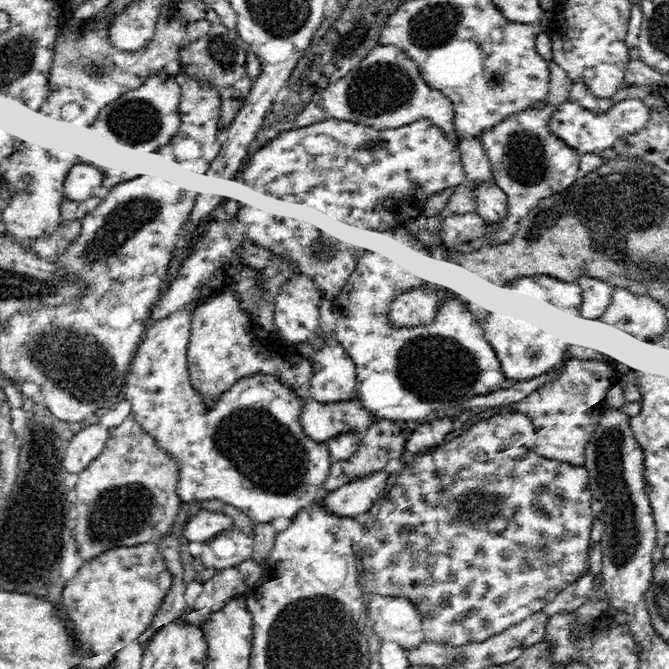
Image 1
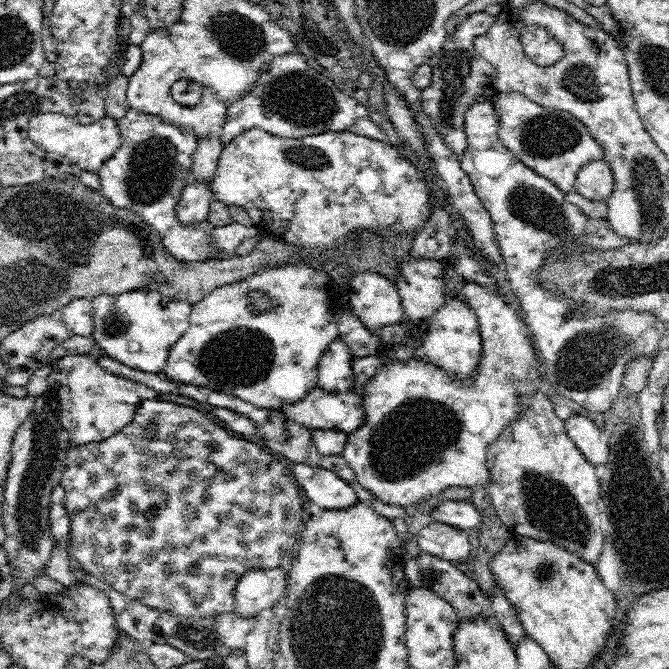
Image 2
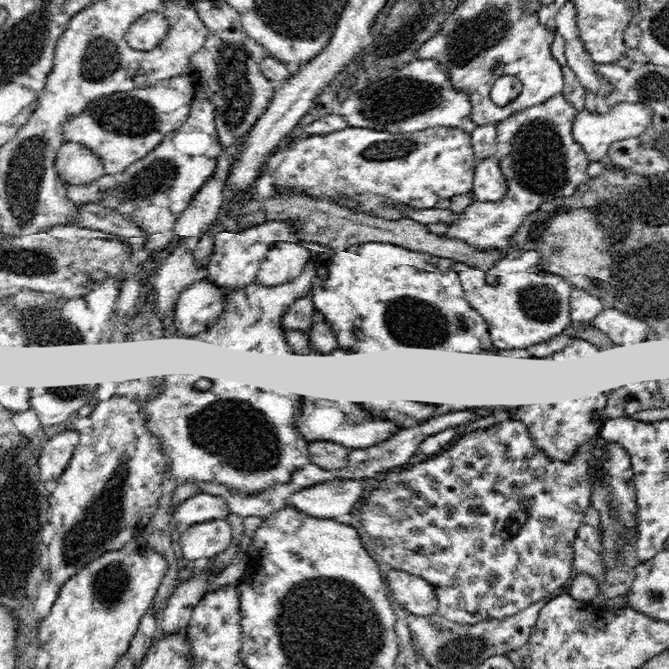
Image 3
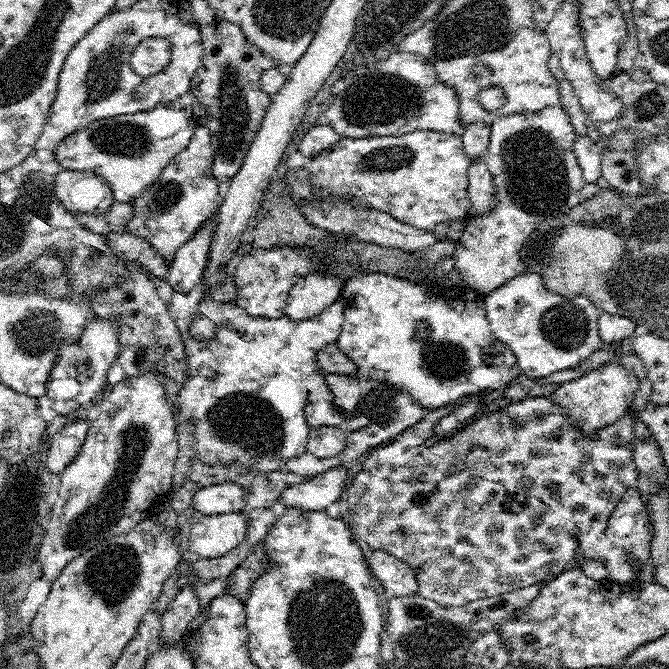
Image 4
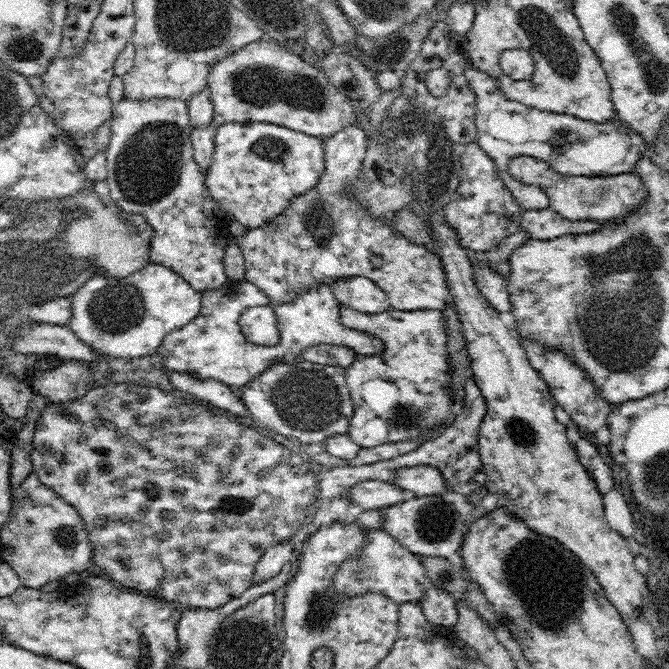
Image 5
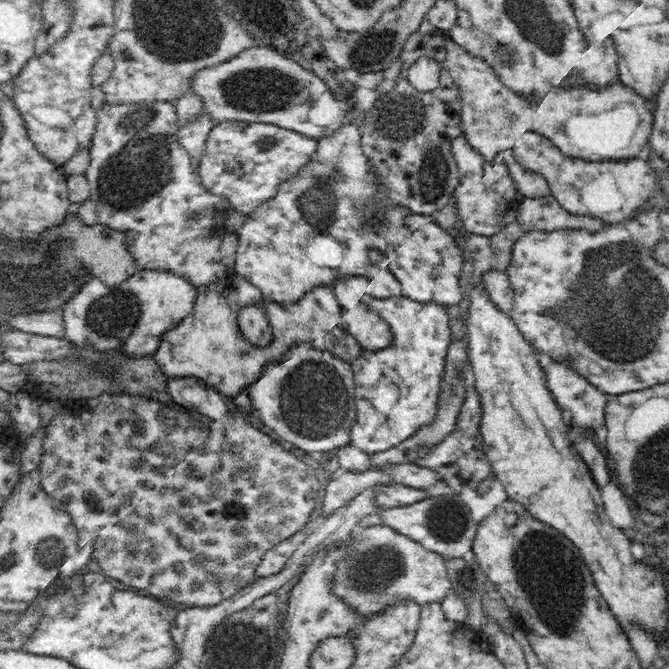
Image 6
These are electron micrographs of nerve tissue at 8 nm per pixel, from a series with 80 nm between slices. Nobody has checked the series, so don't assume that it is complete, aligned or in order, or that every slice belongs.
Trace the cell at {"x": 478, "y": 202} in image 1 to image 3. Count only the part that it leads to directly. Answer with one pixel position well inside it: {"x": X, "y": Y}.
{"x": 489, "y": 187}

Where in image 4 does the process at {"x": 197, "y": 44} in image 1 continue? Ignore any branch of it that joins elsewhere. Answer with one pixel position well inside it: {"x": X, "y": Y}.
{"x": 227, "y": 100}

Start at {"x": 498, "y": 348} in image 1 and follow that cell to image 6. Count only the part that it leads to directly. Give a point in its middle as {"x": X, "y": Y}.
{"x": 131, "y": 317}

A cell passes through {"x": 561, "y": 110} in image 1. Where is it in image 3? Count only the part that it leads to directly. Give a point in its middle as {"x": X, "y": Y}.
{"x": 595, "y": 134}

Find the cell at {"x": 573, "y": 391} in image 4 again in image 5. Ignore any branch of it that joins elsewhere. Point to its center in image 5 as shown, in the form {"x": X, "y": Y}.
{"x": 71, "y": 381}

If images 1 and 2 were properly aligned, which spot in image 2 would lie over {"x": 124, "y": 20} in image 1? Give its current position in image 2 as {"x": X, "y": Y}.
{"x": 558, "y": 37}

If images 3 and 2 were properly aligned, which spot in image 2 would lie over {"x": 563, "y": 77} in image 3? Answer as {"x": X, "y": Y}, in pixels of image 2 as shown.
{"x": 123, "y": 86}

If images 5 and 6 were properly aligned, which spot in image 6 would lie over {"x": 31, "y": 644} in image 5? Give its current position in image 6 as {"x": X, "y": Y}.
{"x": 25, "y": 642}

